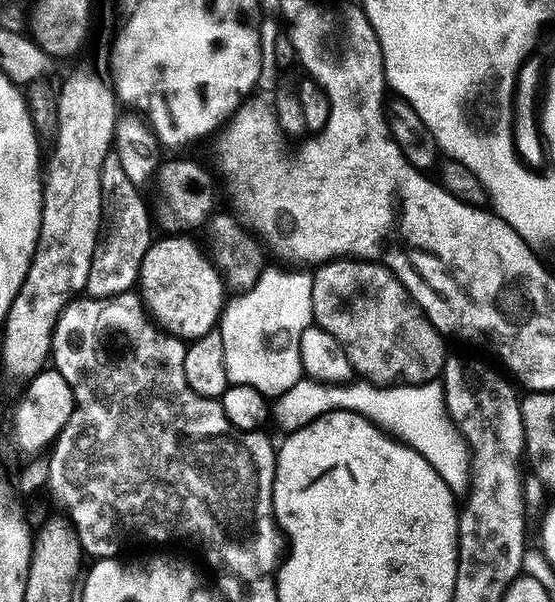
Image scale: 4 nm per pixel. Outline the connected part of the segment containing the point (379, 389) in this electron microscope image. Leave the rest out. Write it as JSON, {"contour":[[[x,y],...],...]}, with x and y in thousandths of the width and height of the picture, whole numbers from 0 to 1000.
{"contour":[[[548,625],[528,645],[501,656],[492,671],[494,696],[497,691],[517,718],[550,711],[550,704],[609,681],[658,691],[685,714],[766,757],[813,816],[840,816],[849,799],[849,749],[805,688],[796,633],[760,635],[750,641],[681,641],[659,631],[573,635]]]}

